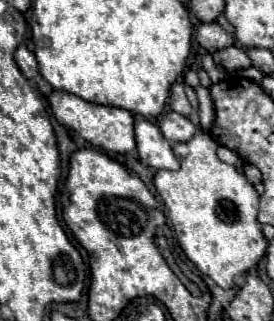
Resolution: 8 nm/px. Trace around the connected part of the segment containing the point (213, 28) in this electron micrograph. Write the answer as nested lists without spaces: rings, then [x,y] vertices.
[[[202,23],[196,31],[196,41],[208,53],[216,53],[216,51],[222,51],[222,49],[234,45],[234,35],[224,31],[218,23]]]

